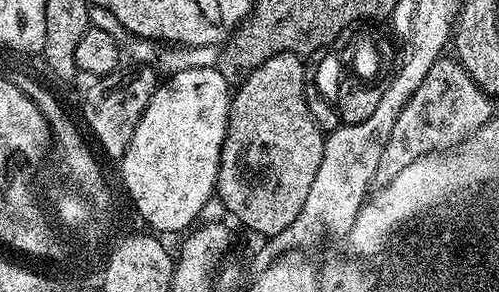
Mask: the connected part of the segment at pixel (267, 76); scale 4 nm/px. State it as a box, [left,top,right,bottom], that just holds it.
[215,55,325,237]

